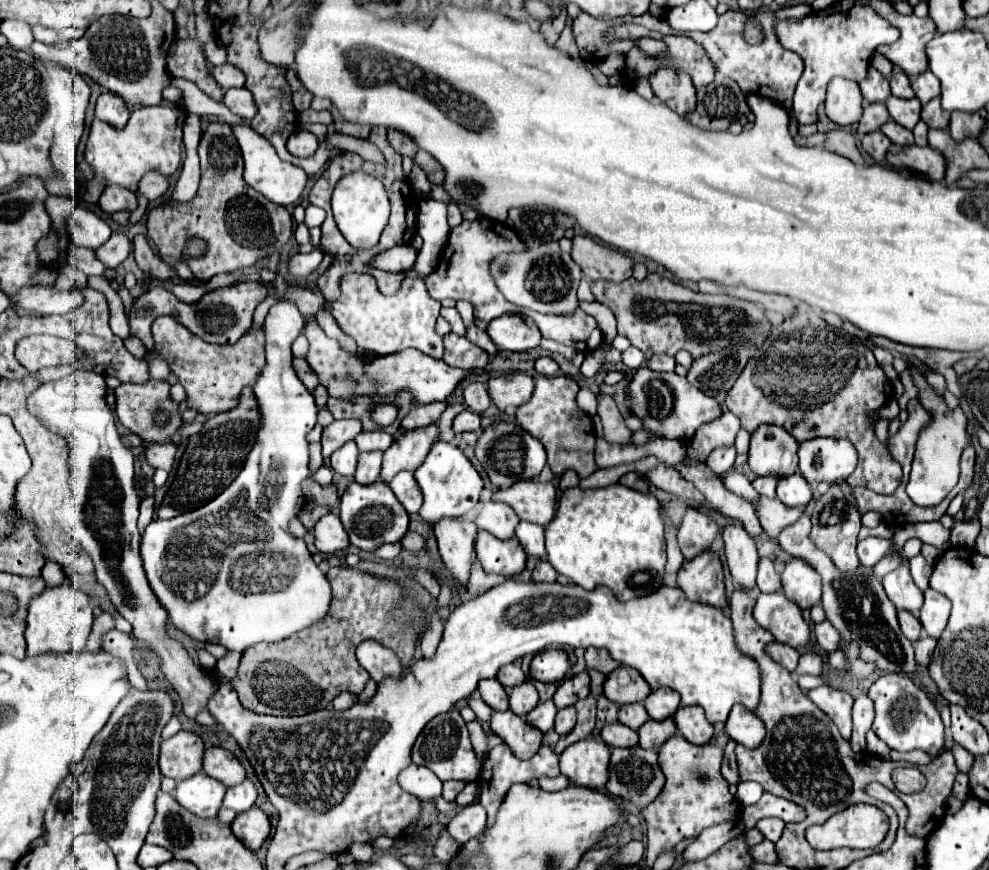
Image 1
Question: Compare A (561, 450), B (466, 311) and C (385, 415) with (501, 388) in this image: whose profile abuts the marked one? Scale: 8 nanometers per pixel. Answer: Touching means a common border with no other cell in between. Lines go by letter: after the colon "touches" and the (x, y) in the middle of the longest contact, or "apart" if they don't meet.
A: touches (532, 392)
B: apart
C: apart

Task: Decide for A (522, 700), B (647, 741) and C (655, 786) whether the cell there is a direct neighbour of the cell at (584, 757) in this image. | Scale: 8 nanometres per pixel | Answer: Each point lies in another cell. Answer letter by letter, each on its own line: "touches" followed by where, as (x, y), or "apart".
A: apart
B: apart
C: touches (607, 769)

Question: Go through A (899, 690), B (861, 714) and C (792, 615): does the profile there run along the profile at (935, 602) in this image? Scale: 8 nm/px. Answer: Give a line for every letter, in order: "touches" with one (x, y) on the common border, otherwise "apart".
A: apart
B: apart
C: apart

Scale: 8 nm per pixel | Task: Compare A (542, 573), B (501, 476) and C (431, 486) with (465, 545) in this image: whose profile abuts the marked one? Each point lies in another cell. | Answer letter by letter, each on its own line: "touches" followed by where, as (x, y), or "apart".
A: apart
B: apart
C: touches (449, 517)

